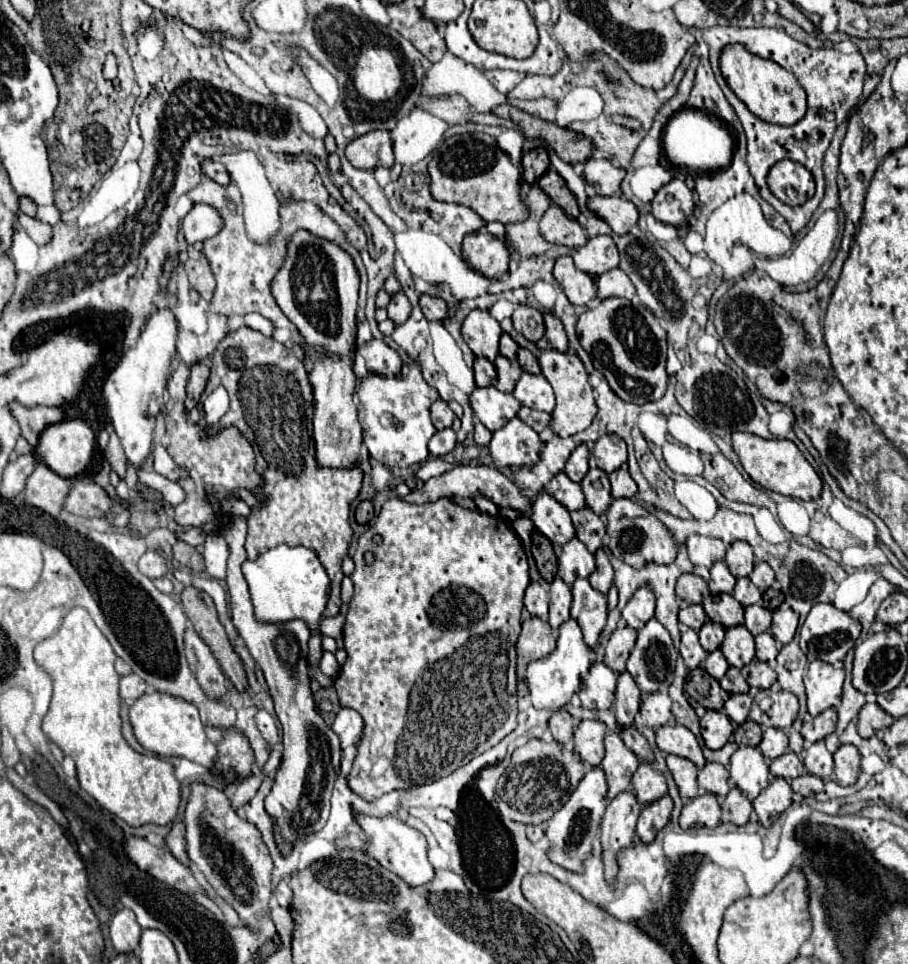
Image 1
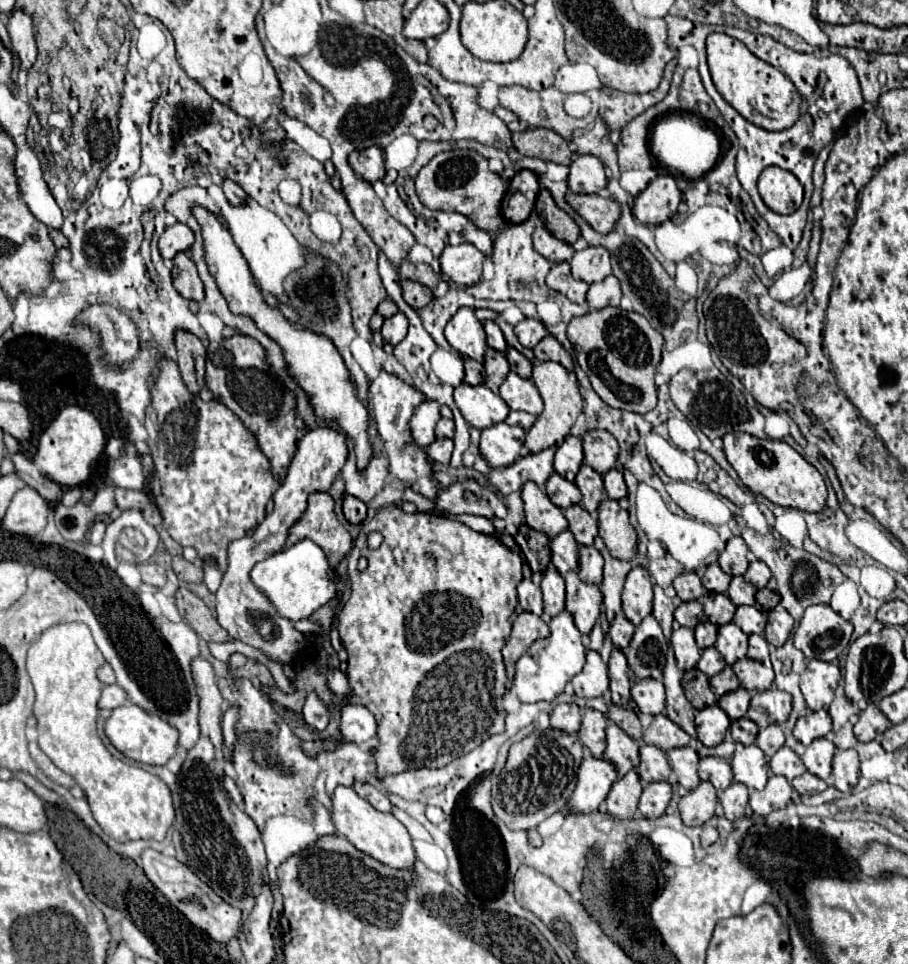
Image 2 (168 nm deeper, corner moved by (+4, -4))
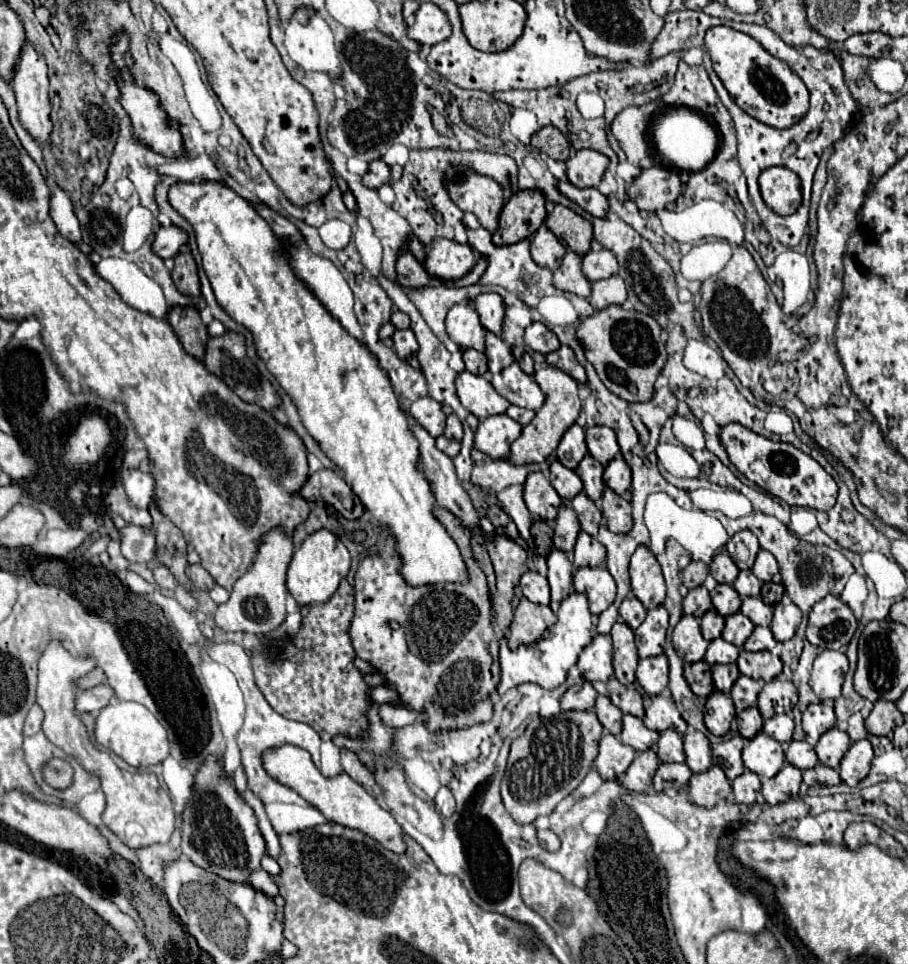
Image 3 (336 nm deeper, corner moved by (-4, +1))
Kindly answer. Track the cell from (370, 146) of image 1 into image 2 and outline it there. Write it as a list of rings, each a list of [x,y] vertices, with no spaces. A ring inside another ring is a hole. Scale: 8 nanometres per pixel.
[[[376,144],[374,146],[368,146],[364,150],[354,150],[348,156],[348,164],[366,182],[382,180],[384,174],[386,174],[386,168],[384,168],[384,152]]]

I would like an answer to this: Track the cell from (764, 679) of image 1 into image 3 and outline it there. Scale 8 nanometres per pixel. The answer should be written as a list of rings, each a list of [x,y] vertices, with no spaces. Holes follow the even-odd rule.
[[[742,651],[738,657],[738,669],[746,677],[770,681],[782,673],[782,661],[770,651],[758,651],[758,653]]]

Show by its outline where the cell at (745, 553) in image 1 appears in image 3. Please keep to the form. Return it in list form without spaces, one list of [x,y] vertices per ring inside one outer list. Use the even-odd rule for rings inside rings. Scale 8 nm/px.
[[[738,531],[726,545],[730,557],[736,561],[738,569],[750,569],[760,551],[758,539],[752,531]]]

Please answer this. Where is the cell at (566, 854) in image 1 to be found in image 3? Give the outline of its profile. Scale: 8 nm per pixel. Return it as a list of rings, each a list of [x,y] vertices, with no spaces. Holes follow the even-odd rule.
[[[604,733],[600,737],[600,753],[594,761],[594,769],[604,779],[616,779],[616,771],[624,771],[632,763],[636,751],[630,745],[624,745],[616,735]]]

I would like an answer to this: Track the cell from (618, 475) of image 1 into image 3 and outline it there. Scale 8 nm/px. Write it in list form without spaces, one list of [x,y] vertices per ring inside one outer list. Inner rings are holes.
[[[616,457],[608,463],[606,471],[604,471],[604,483],[614,489],[618,495],[624,495],[630,485],[632,485],[632,479],[630,479],[630,467],[626,465],[626,461],[622,457]]]

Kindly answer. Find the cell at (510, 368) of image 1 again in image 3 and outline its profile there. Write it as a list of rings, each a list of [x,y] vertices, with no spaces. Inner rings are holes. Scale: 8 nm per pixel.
[[[486,331],[486,357],[488,357],[488,367],[490,373],[500,373],[500,369],[506,369],[510,363],[514,363],[514,355],[510,347],[494,333]]]

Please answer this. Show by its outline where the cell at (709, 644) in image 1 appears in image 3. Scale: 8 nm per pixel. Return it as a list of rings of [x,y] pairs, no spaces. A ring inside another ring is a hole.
[[[708,609],[708,613],[702,615],[702,637],[706,641],[712,641],[716,637],[722,635],[722,629],[724,629],[724,617],[720,613],[716,613],[716,609]]]

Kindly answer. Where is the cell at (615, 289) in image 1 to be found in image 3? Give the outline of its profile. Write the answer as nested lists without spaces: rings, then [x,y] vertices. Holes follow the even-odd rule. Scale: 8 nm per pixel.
[[[618,275],[604,281],[594,281],[588,301],[596,311],[606,309],[608,305],[622,305],[626,301],[626,285]]]

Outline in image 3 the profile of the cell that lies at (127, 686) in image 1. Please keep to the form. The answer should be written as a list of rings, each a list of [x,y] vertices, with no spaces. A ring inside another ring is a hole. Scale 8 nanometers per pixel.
[[[106,685],[86,689],[76,697],[76,713],[98,713],[100,709],[104,709],[104,705],[110,703],[110,699],[112,689],[108,689]]]

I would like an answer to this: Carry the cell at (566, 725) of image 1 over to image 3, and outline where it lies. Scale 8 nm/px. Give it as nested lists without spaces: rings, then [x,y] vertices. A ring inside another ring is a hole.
[[[584,681],[584,683],[578,683],[578,685],[572,685],[560,699],[562,703],[562,711],[586,711],[586,709],[592,709],[594,707],[594,701],[596,701],[596,689],[592,687],[590,681]]]

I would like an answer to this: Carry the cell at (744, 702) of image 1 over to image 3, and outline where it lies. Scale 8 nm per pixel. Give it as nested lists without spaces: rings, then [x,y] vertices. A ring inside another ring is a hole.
[[[740,675],[736,679],[732,691],[730,691],[730,697],[732,697],[734,705],[736,705],[736,711],[742,711],[746,707],[754,707],[762,685],[764,685],[764,681],[760,681],[760,679],[756,681],[756,679],[750,679],[746,675]]]

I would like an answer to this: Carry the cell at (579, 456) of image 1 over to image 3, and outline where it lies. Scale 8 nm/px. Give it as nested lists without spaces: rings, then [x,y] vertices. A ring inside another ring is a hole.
[[[572,425],[560,439],[560,445],[556,449],[556,457],[558,461],[568,467],[568,469],[576,469],[576,465],[582,461],[582,457],[586,455],[586,437],[584,437],[584,429],[580,425]]]

